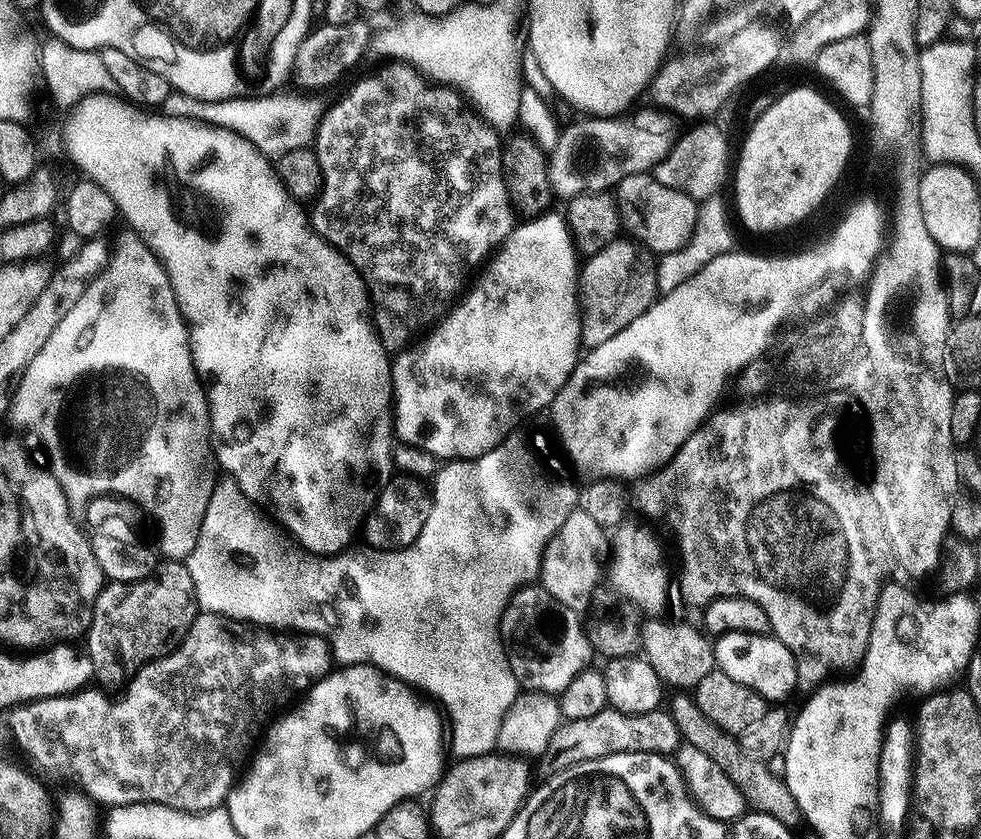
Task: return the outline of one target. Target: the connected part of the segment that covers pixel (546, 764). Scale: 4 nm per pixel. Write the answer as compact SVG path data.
M607 707L590 718L561 723L554 730L554 738L550 738L550 746L546 746L538 764L544 774L551 774L575 764L590 762L594 758L606 758L610 754L623 752L653 752L659 756L671 757L681 743L682 737L671 711L657 710L631 716Z

